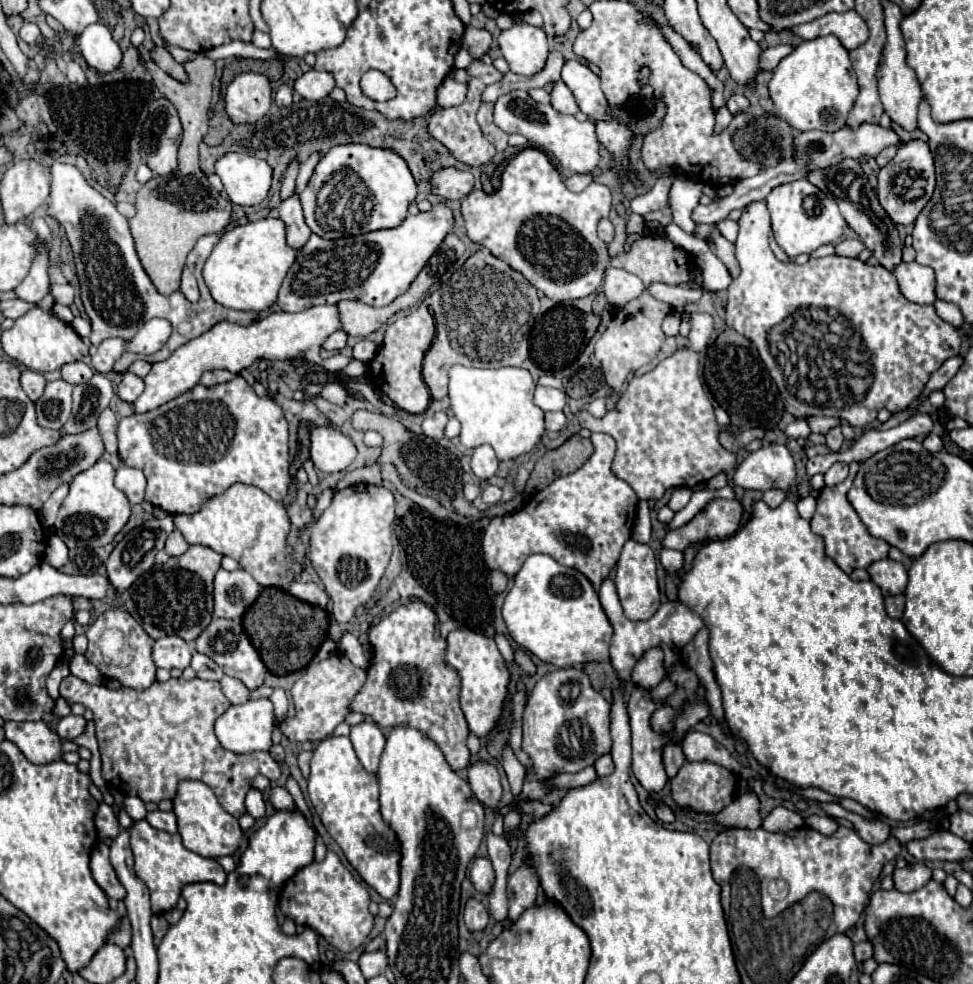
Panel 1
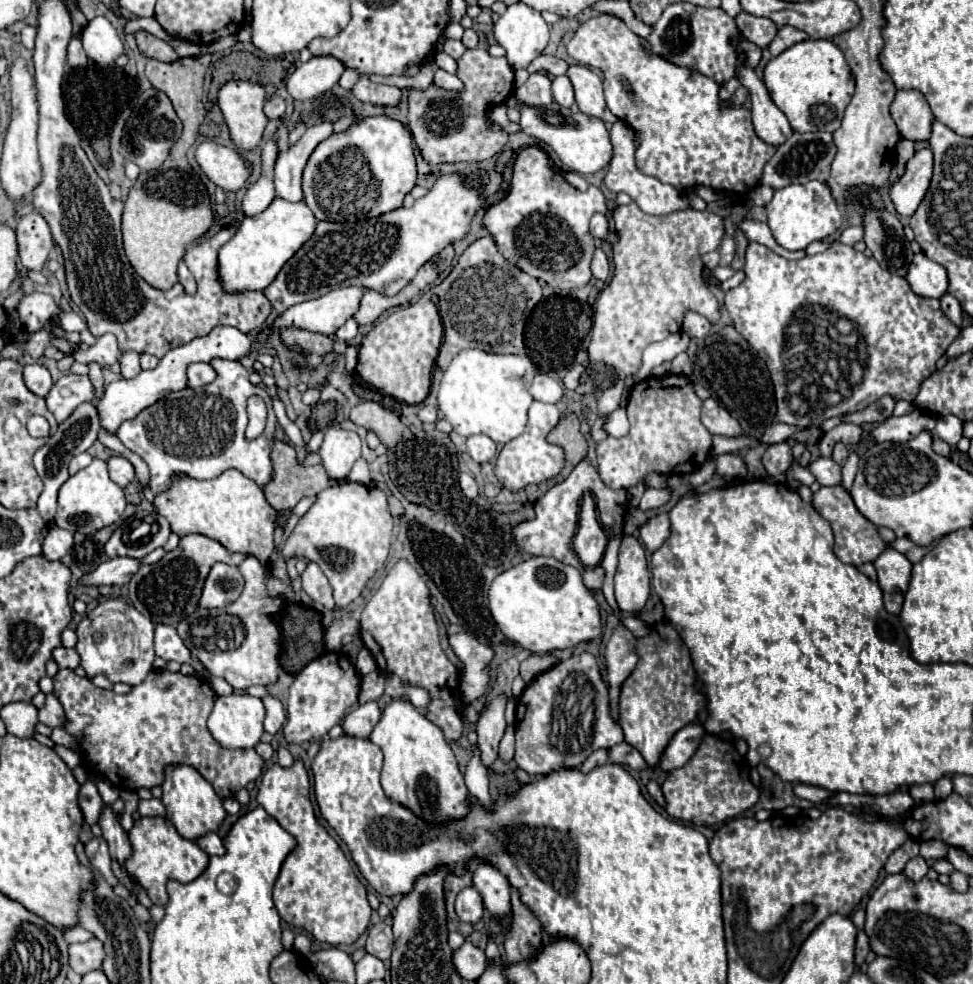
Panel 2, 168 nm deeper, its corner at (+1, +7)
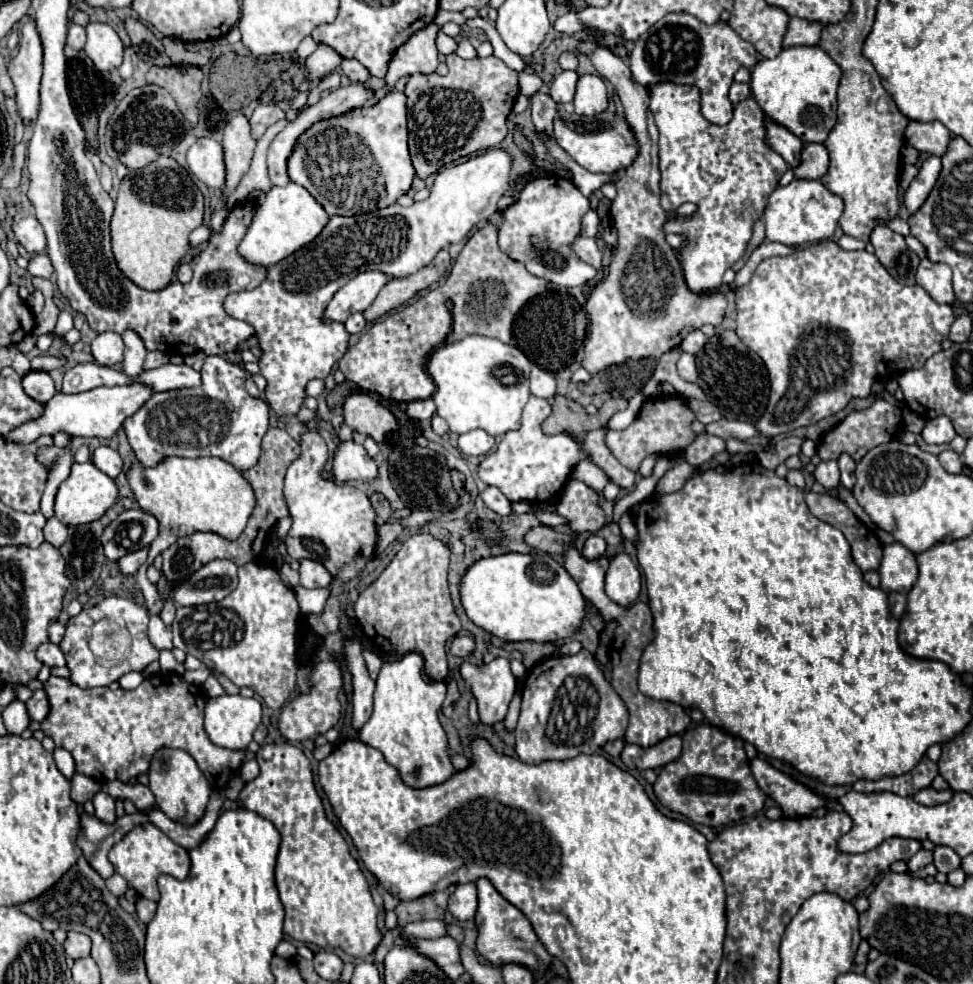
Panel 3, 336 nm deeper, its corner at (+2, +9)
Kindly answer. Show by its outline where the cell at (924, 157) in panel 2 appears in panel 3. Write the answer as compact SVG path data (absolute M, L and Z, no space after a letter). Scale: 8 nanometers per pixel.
M930 156L928 160L924 160L920 174L914 178L914 182L910 184L910 188L906 190L906 196L904 196L904 204L906 204L910 214L914 214L924 204L924 200L928 198L930 190L934 188L936 180L940 176L940 170L942 170L940 158Z

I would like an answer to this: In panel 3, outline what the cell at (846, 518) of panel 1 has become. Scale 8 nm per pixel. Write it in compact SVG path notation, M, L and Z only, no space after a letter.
M814 492L806 494L806 504L816 518L832 524L846 536L852 548L854 562L860 566L862 572L878 570L882 558L882 544L874 534L870 534L870 530L854 516L854 512L846 504L826 494Z

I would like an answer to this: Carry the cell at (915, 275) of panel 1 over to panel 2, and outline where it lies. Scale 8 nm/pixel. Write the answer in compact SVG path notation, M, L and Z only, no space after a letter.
M923 252L913 256L907 268L907 282L911 290L919 296L941 298L947 292L947 272L941 264L929 260Z

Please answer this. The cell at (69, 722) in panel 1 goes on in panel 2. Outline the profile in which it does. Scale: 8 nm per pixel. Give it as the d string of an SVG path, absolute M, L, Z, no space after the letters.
M49 694L49 696L47 696L45 706L39 710L39 722L47 724L49 728L63 726L63 724L67 722L67 718L65 718L65 710L63 710L61 702L59 702L53 694Z

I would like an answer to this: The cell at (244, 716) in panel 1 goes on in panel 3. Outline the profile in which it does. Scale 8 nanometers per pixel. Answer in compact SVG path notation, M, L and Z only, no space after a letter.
M222 694L206 702L204 730L216 746L246 750L254 730L260 726L260 718L262 706L256 698Z

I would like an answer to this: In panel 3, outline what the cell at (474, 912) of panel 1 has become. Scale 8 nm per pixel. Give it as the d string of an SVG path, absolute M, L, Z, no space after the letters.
M458 884L454 894L450 894L448 910L456 920L474 920L478 908L478 896L476 896L476 884Z

